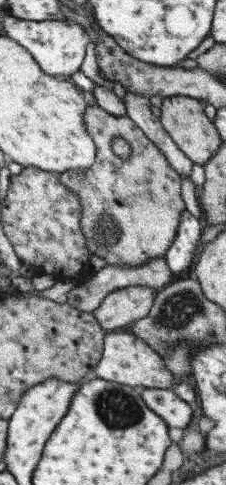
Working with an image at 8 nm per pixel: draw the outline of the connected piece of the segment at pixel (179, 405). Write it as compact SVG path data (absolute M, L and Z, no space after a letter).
M145 388L142 398L146 404L170 427L186 429L190 420L194 405L182 400L173 388Z

